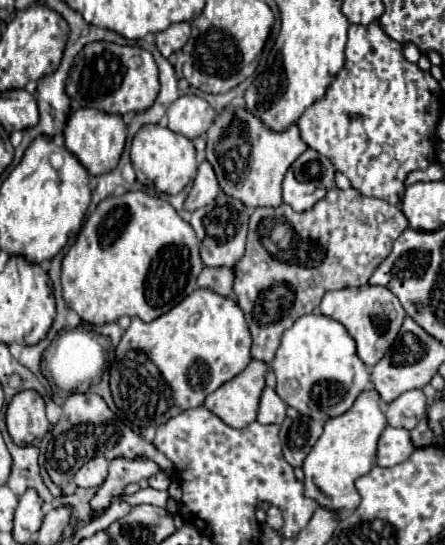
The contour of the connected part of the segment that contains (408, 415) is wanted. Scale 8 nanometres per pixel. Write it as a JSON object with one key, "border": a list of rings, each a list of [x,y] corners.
{"border":[[[408,390],[400,394],[394,402],[386,408],[386,418],[390,426],[412,430],[426,412],[426,396],[422,390]]]}

